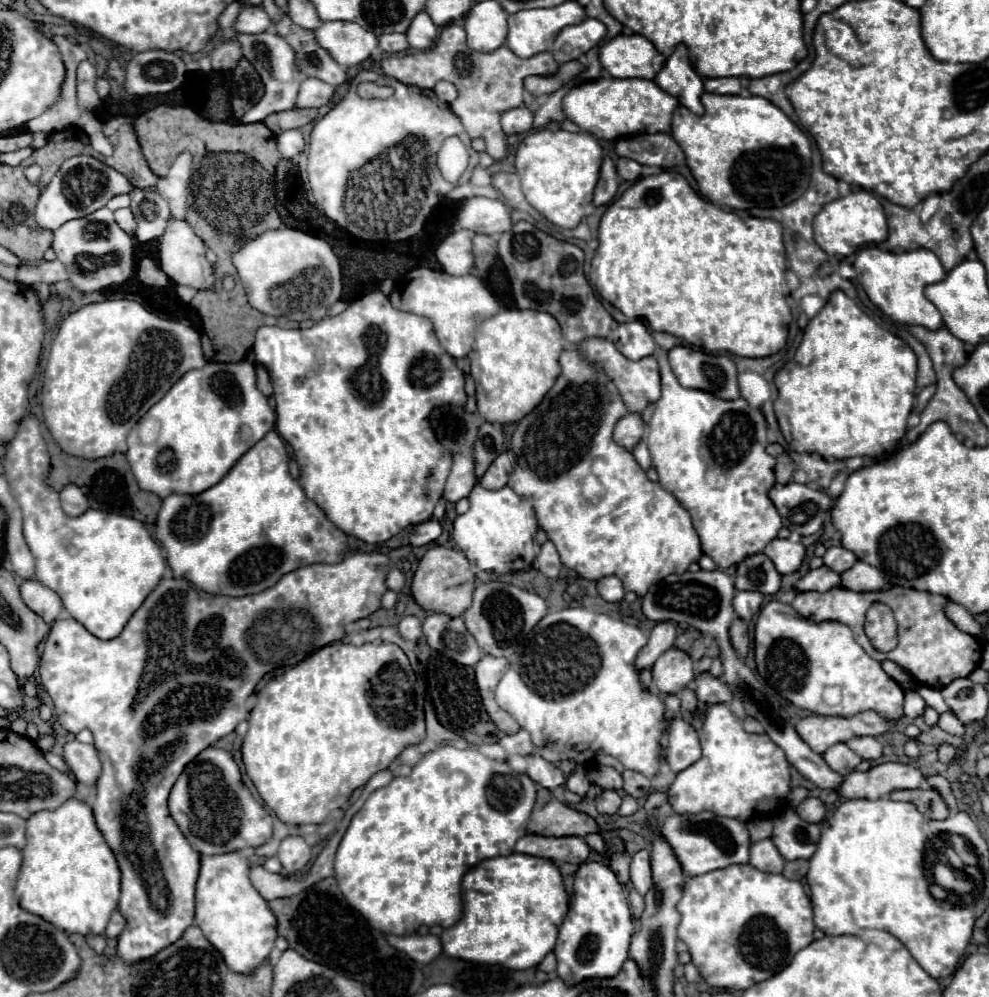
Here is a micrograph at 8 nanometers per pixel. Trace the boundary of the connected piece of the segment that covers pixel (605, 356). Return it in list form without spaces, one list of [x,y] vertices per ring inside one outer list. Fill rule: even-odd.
[[[587,339],[581,345],[577,345],[577,349],[591,361],[597,363],[599,367],[605,367],[605,373],[615,381],[627,409],[631,413],[641,413],[649,403],[657,401],[661,397],[661,385],[659,385],[659,365],[655,361],[655,357],[643,357],[639,361],[629,361],[625,355],[621,355],[617,351],[617,347],[613,347],[613,343],[609,339]]]

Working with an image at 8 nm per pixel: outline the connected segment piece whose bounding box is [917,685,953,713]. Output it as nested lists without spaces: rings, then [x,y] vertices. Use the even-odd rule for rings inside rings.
[[[925,685],[919,687],[917,691],[919,691],[919,695],[925,699],[925,703],[927,703],[929,707],[933,707],[937,713],[953,713],[951,707],[943,701],[943,697],[941,697],[939,691],[935,691],[935,689],[931,689],[931,687],[925,687]]]

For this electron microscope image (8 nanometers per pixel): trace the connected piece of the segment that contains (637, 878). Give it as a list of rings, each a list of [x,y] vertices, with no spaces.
[[[645,849],[637,851],[631,859],[631,885],[637,889],[639,895],[645,895],[651,887],[653,887],[653,881],[651,881],[651,865],[649,865],[649,853]]]

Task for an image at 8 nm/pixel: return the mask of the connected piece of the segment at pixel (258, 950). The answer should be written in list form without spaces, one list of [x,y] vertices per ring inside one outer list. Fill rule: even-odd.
[[[239,851],[225,855],[201,855],[195,893],[195,925],[201,927],[213,947],[221,951],[229,969],[237,973],[251,973],[259,967],[269,957],[277,939],[277,919],[273,919],[267,901],[251,885],[249,869],[249,859]]]

